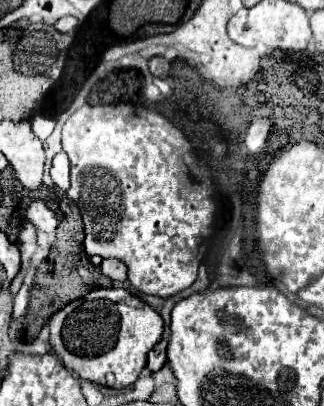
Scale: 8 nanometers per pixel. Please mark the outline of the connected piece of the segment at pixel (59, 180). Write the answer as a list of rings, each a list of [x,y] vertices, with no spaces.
[[[60,151],[54,159],[52,159],[52,169],[50,169],[52,181],[56,187],[60,187],[62,191],[66,191],[70,187],[70,161],[68,155],[64,151]]]

